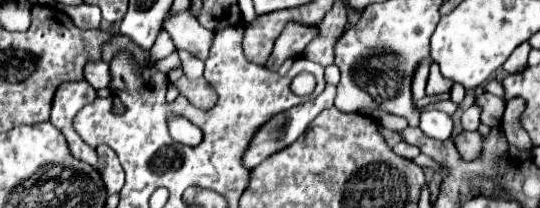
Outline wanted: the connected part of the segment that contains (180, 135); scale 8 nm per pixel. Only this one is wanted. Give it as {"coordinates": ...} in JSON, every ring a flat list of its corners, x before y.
{"coordinates":[[183,117,169,119,169,133,175,141,185,143,185,145,197,145,201,141,201,129]]}

